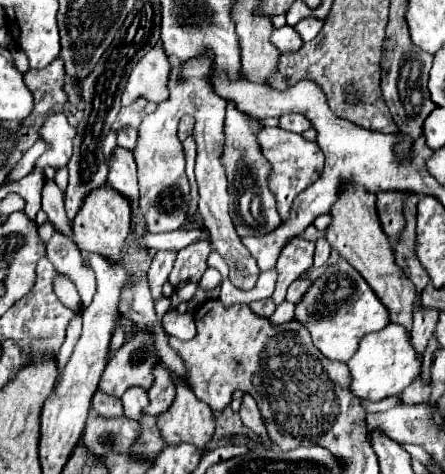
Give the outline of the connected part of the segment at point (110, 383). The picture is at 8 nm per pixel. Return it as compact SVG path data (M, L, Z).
M136 331L132 341L124 343L120 351L112 355L98 387L112 397L122 397L130 387L142 387L148 391L152 385L152 363L160 363L160 359L152 355L148 335Z

